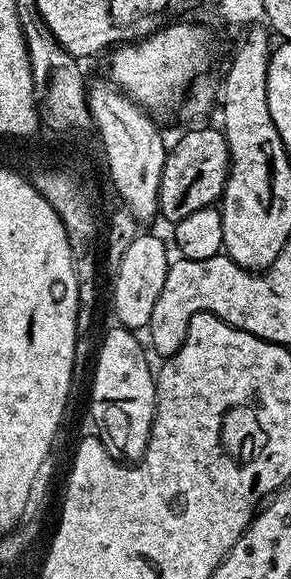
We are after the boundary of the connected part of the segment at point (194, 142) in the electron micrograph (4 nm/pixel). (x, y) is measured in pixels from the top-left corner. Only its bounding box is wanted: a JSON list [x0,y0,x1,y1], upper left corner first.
[159,126,230,225]

